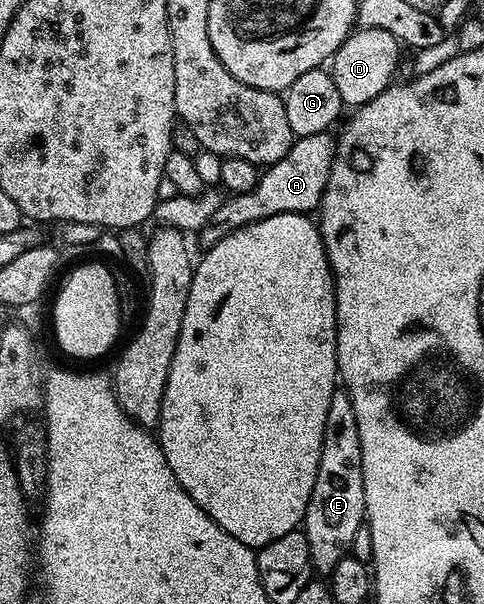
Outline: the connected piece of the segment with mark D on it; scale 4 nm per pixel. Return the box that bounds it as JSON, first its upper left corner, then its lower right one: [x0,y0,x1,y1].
[330,28,402,107]

